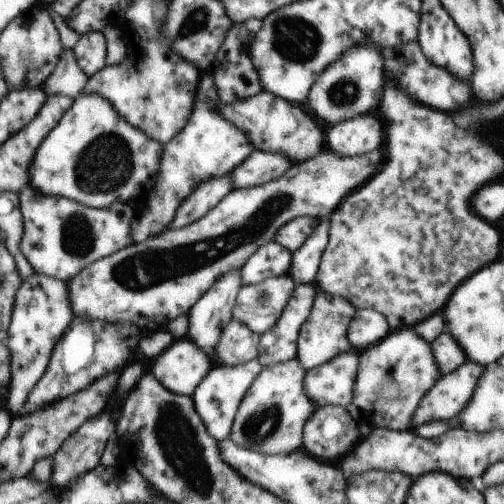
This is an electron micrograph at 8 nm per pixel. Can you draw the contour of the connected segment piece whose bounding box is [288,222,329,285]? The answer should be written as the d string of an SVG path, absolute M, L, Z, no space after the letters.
M328 222L319 224L315 231L301 244L292 255L292 262L288 274L296 285L314 283L322 253L329 241Z

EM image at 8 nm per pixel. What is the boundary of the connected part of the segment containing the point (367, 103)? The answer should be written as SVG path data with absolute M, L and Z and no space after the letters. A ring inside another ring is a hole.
M354 46L320 74L320 80L316 80L316 84L308 93L306 105L314 120L322 118L326 122L324 126L328 127L376 110L380 106L382 94L384 82L382 82L380 52L374 46L372 48Z

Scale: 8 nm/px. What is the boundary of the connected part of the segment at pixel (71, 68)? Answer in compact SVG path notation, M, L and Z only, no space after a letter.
M64 49L54 72L43 82L46 96L62 95L75 99L84 93L90 77L80 68L73 49Z

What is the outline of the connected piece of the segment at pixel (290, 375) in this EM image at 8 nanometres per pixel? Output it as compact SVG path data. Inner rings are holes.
M297 358L285 363L265 366L244 395L234 417L230 439L250 450L281 455L301 448L303 426L316 410L304 392L306 370Z

